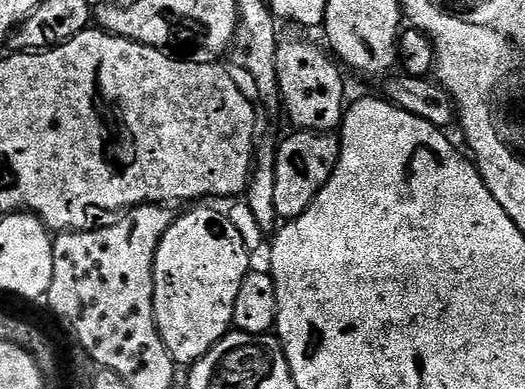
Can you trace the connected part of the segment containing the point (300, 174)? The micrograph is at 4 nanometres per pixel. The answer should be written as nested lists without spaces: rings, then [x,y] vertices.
[[[293,131],[285,142],[277,145],[275,211],[278,218],[295,218],[303,215],[307,207],[311,207],[311,203],[317,198],[321,188],[331,179],[340,154],[341,143],[333,133]]]

